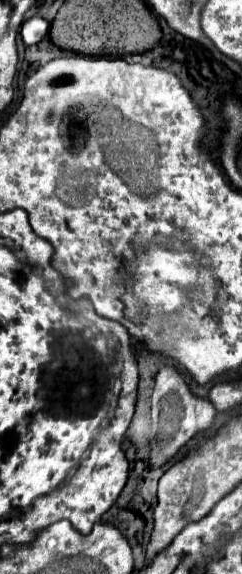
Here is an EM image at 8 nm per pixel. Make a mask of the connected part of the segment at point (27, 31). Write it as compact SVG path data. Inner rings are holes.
M31 17L21 25L21 39L25 45L35 45L39 43L49 31L49 21L43 17Z

